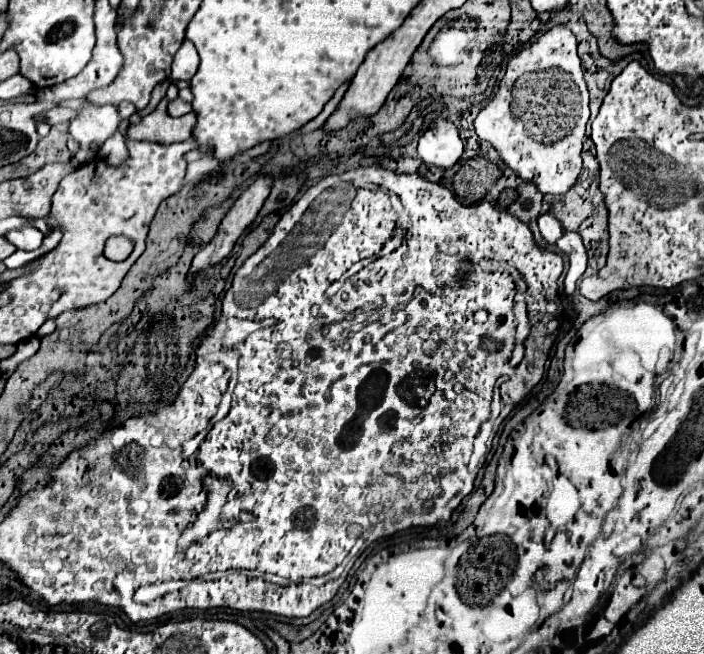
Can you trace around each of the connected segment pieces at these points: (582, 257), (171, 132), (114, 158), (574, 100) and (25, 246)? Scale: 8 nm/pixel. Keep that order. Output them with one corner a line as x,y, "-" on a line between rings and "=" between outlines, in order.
563,233
563,237
557,241
557,249
569,257
569,271
565,275
565,293
573,295
577,279
587,269
587,251
583,245
583,239
579,233
=
168,99
157,105
157,109
143,117
137,127
129,127
129,139
158,142
164,145
187,141
191,137
191,129
195,125
195,113
187,113
179,119
167,113
=
119,131
103,143
103,147
99,149
99,157
113,167
119,167
127,161
127,143
=
553,27
543,33
535,43
521,49
509,59
505,77
499,83
497,95
479,111
475,131
479,139
491,143
505,165
523,181
533,181
543,195
567,193
581,173
581,147
585,139
585,125
589,121
589,95
581,73
581,59
577,52
575,35
567,27
=
23,227
23,229
17,229
17,231
11,231
5,235
17,249
23,249
23,251
37,251
41,245
43,245
43,239
45,235
35,229
35,227

